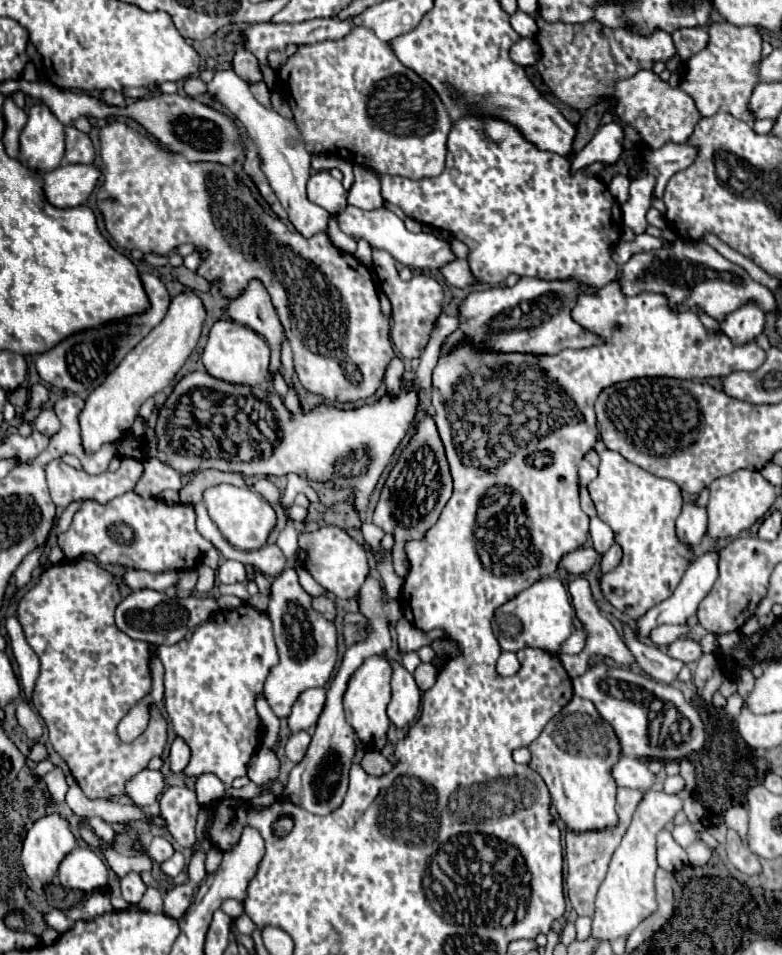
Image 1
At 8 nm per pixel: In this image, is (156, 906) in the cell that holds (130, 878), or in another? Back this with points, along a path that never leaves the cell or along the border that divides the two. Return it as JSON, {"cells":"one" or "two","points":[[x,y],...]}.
{"cells":"two","points":[[136,908],[136,905],[139,904],[141,898],[143,897],[143,894],[147,891],[148,887]]}

